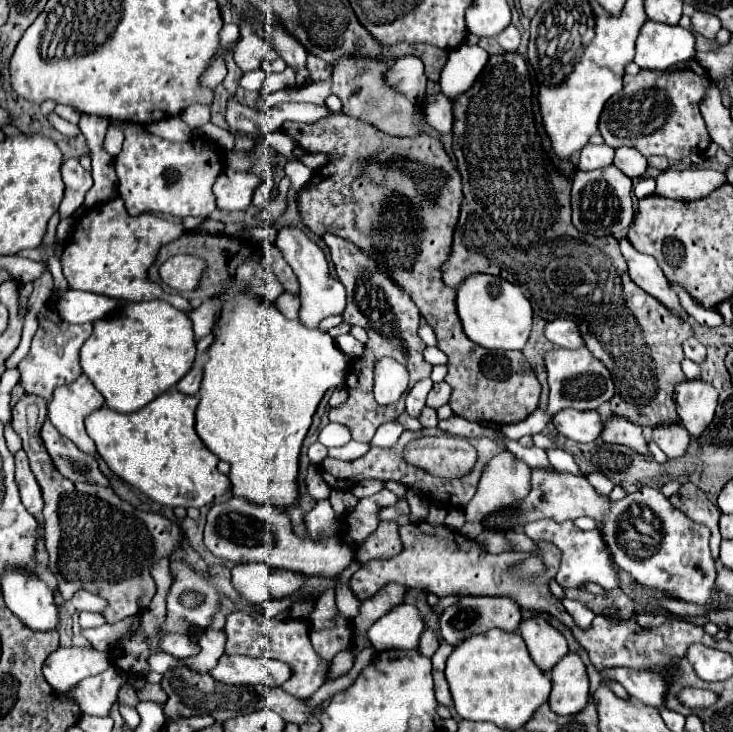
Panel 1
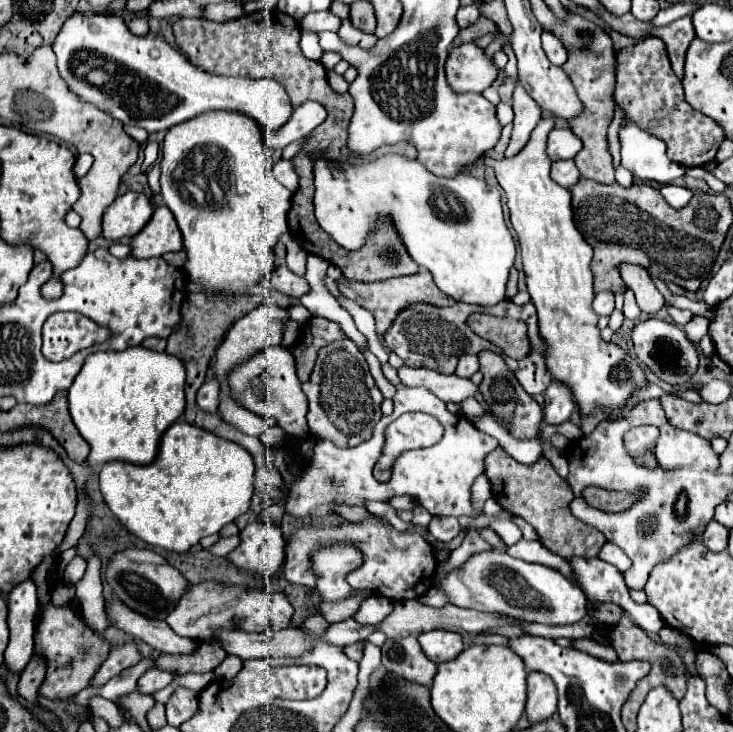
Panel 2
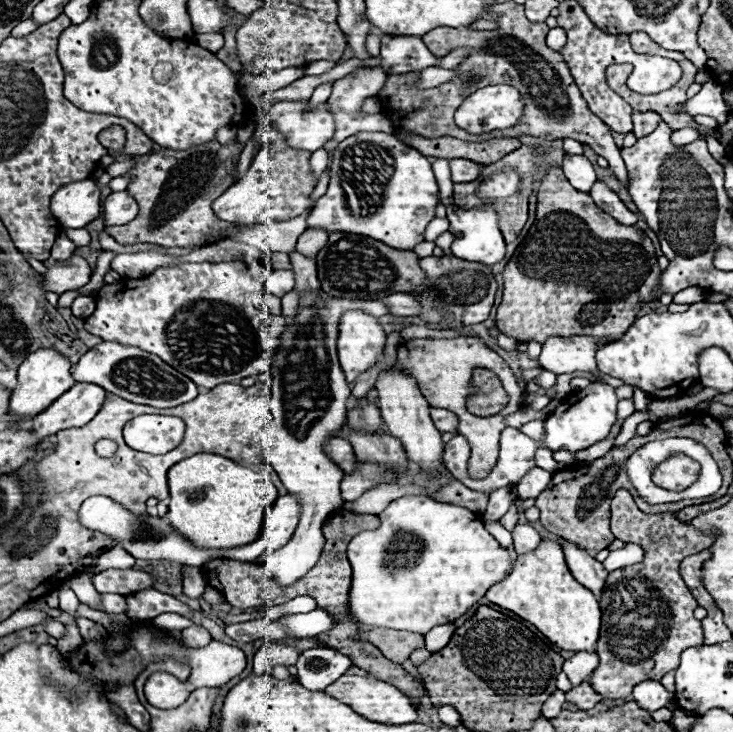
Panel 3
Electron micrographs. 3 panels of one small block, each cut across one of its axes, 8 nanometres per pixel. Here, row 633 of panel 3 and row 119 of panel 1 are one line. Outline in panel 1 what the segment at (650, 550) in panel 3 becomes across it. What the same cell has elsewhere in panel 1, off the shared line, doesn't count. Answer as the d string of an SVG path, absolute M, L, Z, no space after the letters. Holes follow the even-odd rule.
M696 62L696 72L688 70L640 70L636 76L624 76L624 90L606 102L600 116L600 134L612 148L632 146L646 158L666 156L682 160L690 154L704 154L710 136L700 114L700 102L706 96L710 78Z

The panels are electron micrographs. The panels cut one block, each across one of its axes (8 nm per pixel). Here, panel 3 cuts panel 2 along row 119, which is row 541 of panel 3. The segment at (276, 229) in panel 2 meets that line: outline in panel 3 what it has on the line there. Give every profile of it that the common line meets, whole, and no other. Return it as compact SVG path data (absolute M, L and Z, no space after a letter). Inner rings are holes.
M196 454L168 470L170 504L164 516L182 536L202 548L232 548L258 538L264 514L278 492L268 471L256 472L216 454Z

